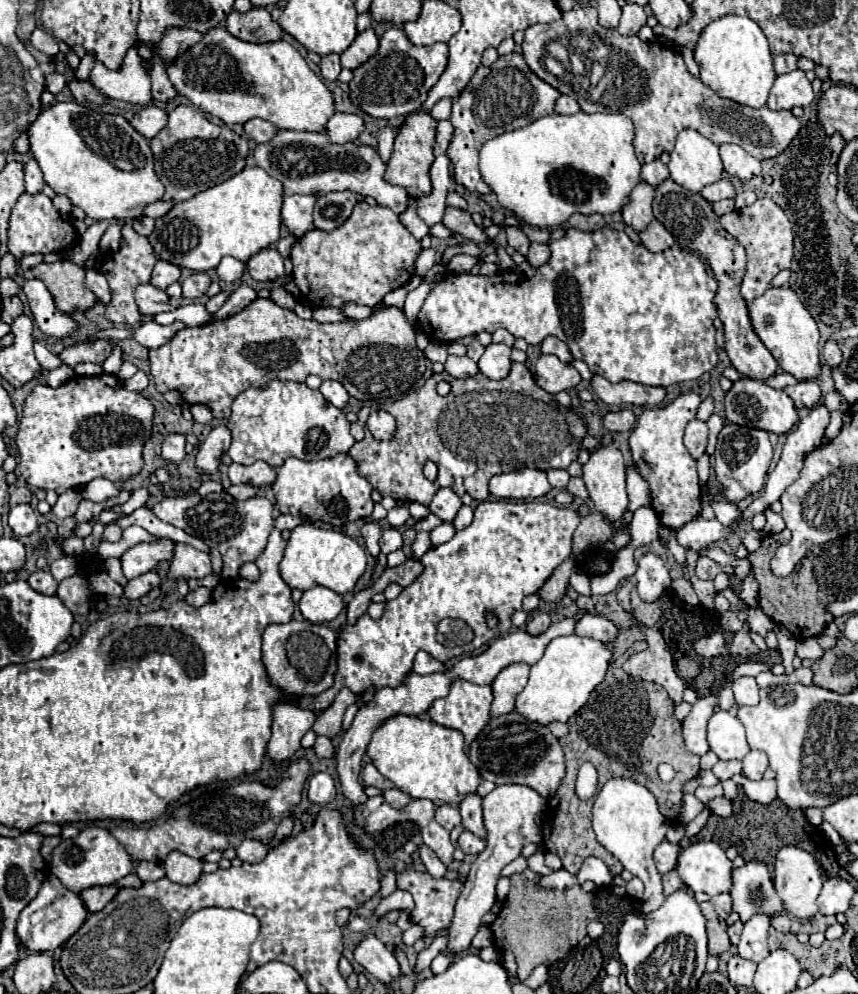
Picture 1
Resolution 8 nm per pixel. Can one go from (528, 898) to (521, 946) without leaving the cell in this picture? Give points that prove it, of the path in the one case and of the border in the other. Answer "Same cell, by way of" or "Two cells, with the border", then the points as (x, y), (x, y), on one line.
Same cell, by way of (534, 922)

